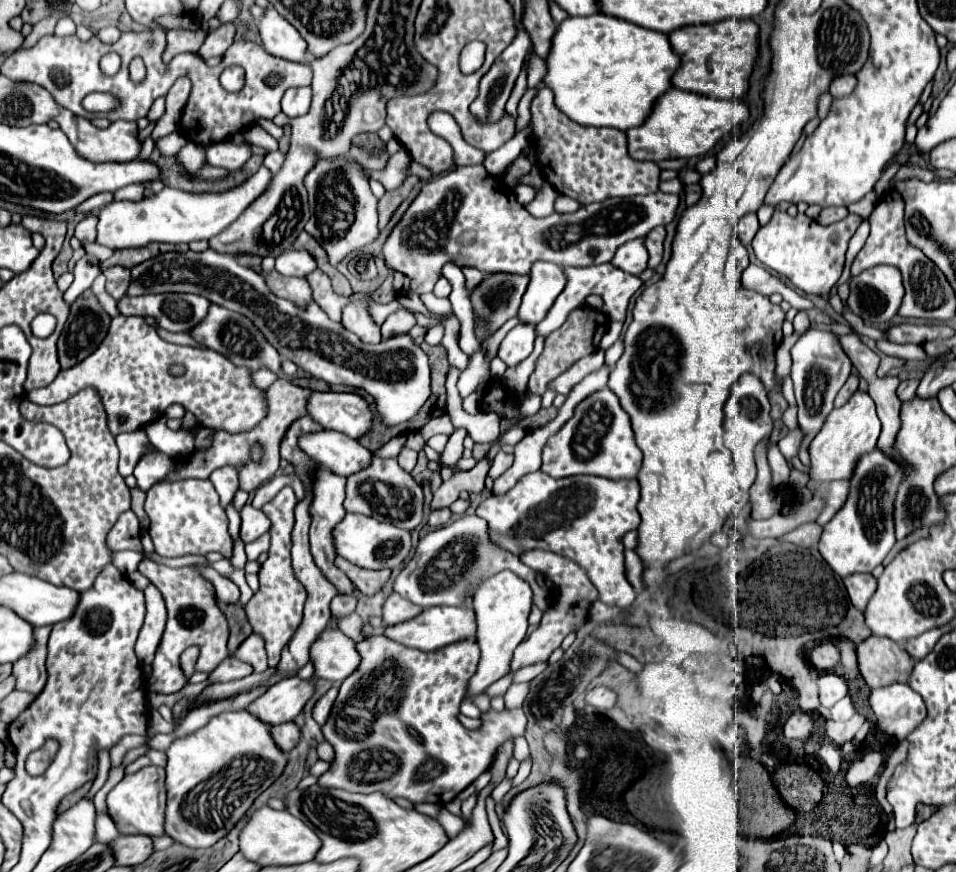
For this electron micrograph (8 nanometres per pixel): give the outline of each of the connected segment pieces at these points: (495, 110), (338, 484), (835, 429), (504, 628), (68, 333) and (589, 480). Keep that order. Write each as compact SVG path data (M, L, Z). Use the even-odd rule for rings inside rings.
M519 29L515 41L497 57L493 67L481 79L479 97L471 103L471 113L475 119L481 123L497 123L505 115L505 103L513 91L529 47L529 35Z
M319 469L315 475L315 483L313 483L313 503L311 503L311 531L309 531L309 541L311 541L311 555L315 559L315 565L321 569L321 573L331 579L331 583L337 587L339 595L351 595L355 591L355 585L351 583L351 579L347 579L347 575L343 575L343 571L339 571L339 567L335 567L335 543L333 543L333 529L339 521L343 521L343 515L347 513L343 507L343 499L345 499L345 479L339 475L333 475L325 469Z
M857 391L843 407L833 409L829 413L821 431L811 441L811 445L809 445L809 455L811 455L809 477L815 483L851 479L859 459L875 449L879 433L881 433L881 423L879 423L879 417L875 413L873 399L867 393Z
M501 571L493 577L489 577L481 587L475 591L473 609L477 615L477 643L481 647L481 661L477 667L475 677L469 681L467 695L461 703L461 713L467 717L479 717L481 711L469 701L471 693L483 693L491 683L501 679L509 673L509 663L513 657L515 647L525 639L527 635L527 617L533 607L533 589L525 579L515 577L513 571Z
M91 289L81 293L71 305L69 319L57 341L59 363L63 363L67 369L81 363L99 347L107 335L109 323L111 317L103 311L95 293Z
M543 471L529 473L517 481L517 485L505 495L493 495L477 507L477 515L489 523L491 539L503 549L519 555L527 549L545 549L553 553L561 553L563 557L575 561L591 583L599 591L599 599L609 607L629 607L635 601L635 591L625 579L623 567L623 535L631 529L637 529L641 517L637 513L639 503L639 483L635 481L611 481L593 475L575 475L565 479L553 479Z

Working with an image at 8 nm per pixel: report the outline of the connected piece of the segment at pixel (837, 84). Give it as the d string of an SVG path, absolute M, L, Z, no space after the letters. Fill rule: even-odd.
M843 75L843 77L833 79L829 93L831 93L835 99L843 99L843 97L851 95L851 91L855 91L855 87L857 87L855 77L853 77L853 75Z

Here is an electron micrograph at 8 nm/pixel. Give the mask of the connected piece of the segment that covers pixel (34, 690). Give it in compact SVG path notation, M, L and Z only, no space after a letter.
M35 627L35 649L25 657L19 659L13 665L15 675L15 689L27 691L31 695L39 695L47 683L47 669L45 669L45 657L47 657L47 637L51 633L51 627Z

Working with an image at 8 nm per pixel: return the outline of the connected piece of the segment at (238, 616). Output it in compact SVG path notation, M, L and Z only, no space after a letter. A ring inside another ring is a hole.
M217 599L217 605L221 607L221 611L225 613L225 617L229 621L229 631L231 631L231 635L229 635L229 651L233 653L239 647L239 643L243 639L247 639L253 631L251 631L251 625L247 623L247 615L245 615L245 609L243 609L241 603L227 605L227 603Z

